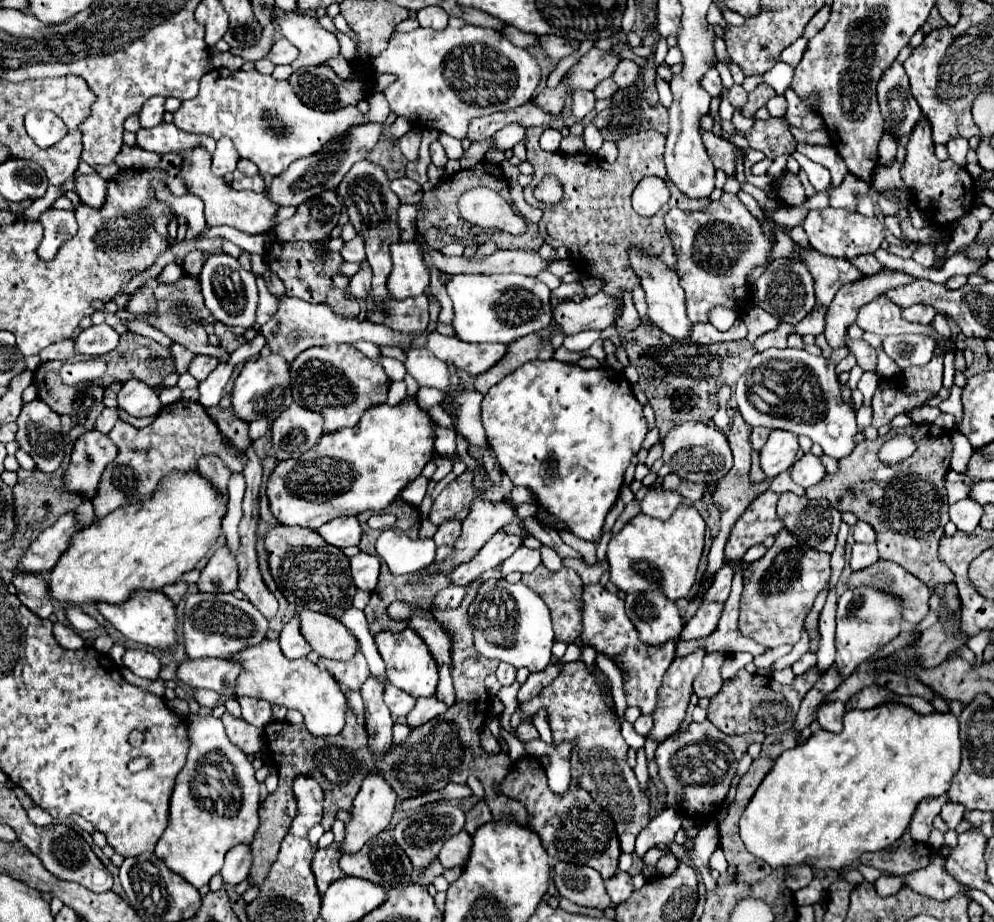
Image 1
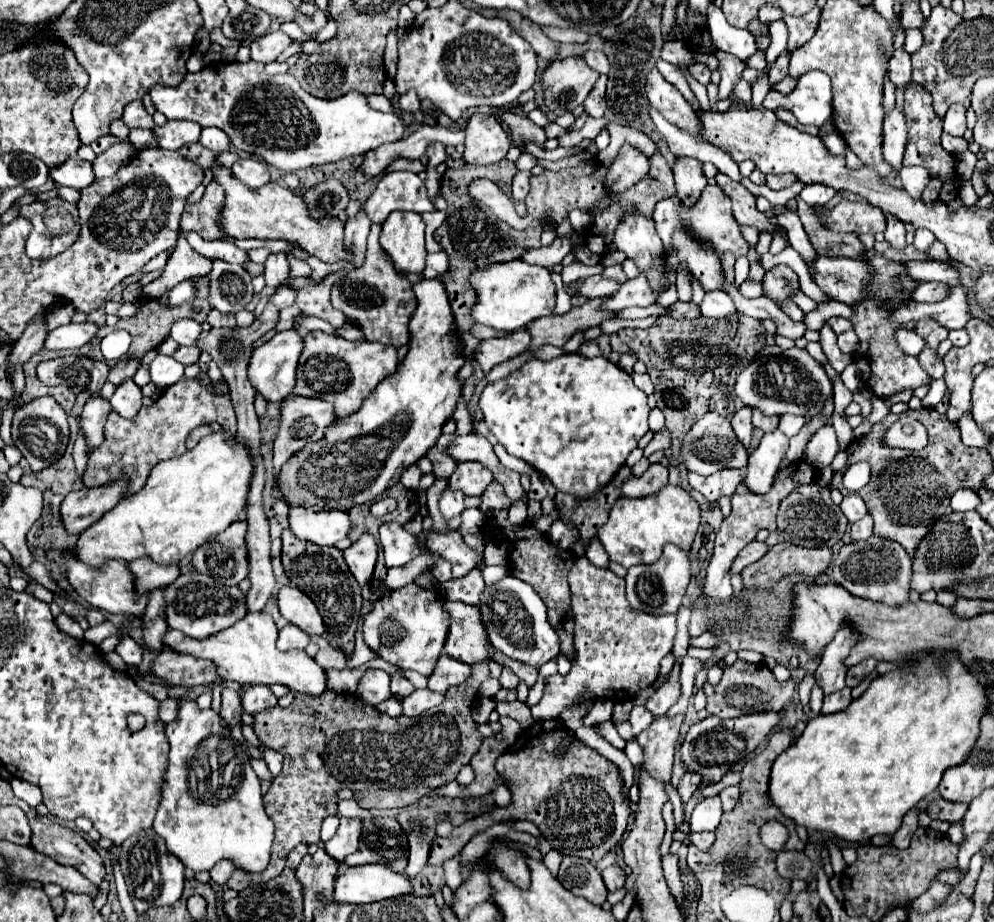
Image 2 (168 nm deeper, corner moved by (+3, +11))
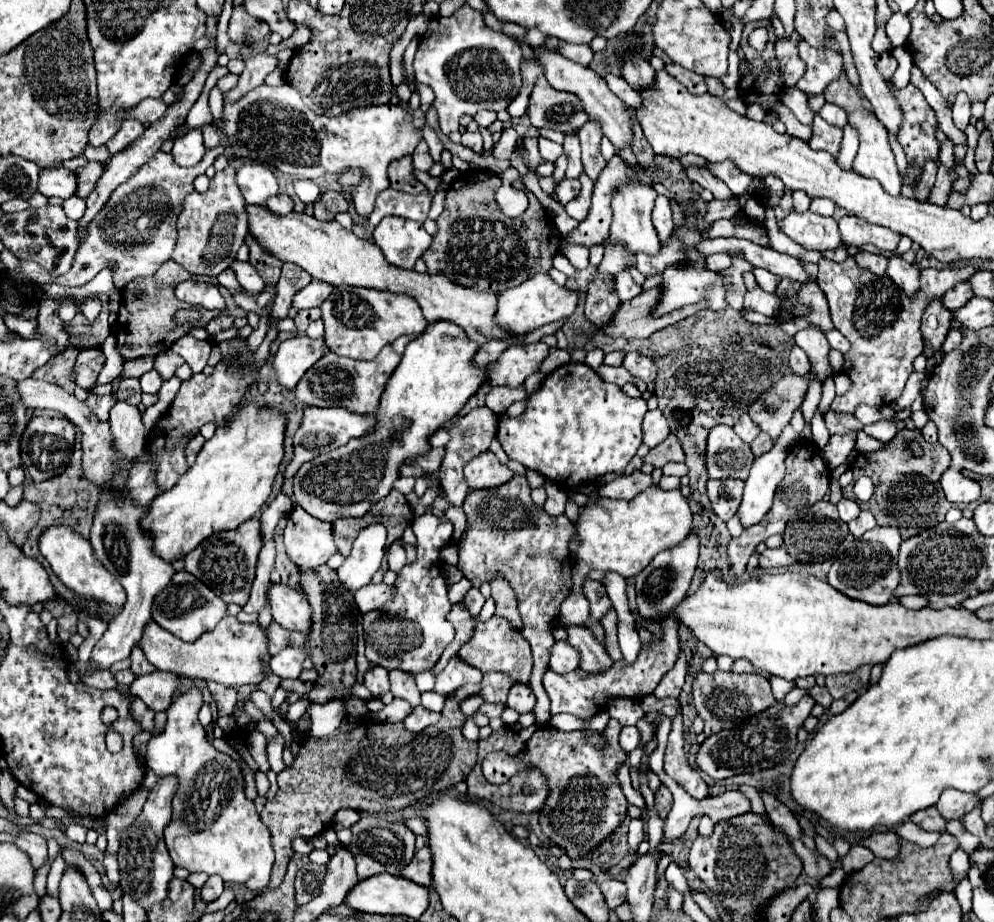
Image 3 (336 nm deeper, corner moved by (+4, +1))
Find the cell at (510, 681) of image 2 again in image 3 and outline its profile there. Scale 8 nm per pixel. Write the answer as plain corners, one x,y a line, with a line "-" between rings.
515,684
515,686
509,690
507,706
513,708
513,710
517,710
519,714
523,714
523,712
533,712
535,696
533,696
531,688
525,686
525,684

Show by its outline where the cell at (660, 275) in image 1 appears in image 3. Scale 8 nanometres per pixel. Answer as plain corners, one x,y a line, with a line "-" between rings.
625,186
625,190
617,190
617,198
613,198
613,224
611,224
609,242
621,244
627,256
635,256
639,252
657,256
661,250
657,232
651,222
655,198
657,198
657,192
651,186

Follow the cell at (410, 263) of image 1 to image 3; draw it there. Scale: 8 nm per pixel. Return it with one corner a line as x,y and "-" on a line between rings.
383,218
375,228
375,244
393,266
413,270
415,262
431,246
431,236
419,222
409,222
405,218

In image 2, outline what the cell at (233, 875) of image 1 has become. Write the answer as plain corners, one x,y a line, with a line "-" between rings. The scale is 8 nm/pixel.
220,860
212,870
210,870
210,878
212,878
212,882
216,882
216,884
226,884
228,882
228,878
230,878
230,874
234,872
234,864
230,862
230,860

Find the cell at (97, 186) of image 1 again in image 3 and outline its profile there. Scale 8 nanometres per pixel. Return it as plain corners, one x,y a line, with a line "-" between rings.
53,166
49,170
41,170
39,192
43,196
59,196
63,200
77,194
77,174
67,170
65,166

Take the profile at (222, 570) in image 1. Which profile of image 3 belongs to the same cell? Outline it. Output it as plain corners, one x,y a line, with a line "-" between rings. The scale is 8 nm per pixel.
247,520
235,530
209,536
201,546
191,550
185,556
185,570
191,572
201,582
205,582
217,596
225,598
225,602
235,602
245,606
255,578
255,564
259,550
261,550
259,520

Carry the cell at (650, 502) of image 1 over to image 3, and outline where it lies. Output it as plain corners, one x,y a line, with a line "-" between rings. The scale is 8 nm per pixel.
633,472
631,476
621,476
613,482
607,482
599,486
599,494
605,498
621,498
621,500
631,500
649,486
653,486
653,478
643,472

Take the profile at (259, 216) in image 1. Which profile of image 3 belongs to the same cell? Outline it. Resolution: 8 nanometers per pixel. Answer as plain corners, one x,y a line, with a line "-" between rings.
245,204
245,212
249,222
249,234
259,242
259,246
265,252
269,252
281,262
293,262
301,266
317,280
323,280
331,286
339,284
365,286
375,290
409,294
419,302
427,322
437,322
437,320
455,322
477,344
483,344
491,338
501,338
513,344
511,334
505,334
505,330
497,330
497,326
493,326
493,314
497,310
495,292
465,290
463,286
457,286
447,278
441,278
441,274
431,276
431,274
419,274
415,270
397,270
397,266
385,260
381,248
375,242
357,238
353,232
341,228
339,222
335,220
321,222
315,216
297,210
289,212
287,216
279,216
267,210
267,206
253,206
253,204

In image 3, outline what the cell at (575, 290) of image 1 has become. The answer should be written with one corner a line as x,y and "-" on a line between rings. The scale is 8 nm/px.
619,272
613,278
613,286
615,286
615,294
619,296
621,302
635,298
637,294
641,294
641,286
637,286
631,278
629,272

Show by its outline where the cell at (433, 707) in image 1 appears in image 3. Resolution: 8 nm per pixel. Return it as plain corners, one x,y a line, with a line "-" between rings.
417,706
417,708
413,708
413,712
403,720
403,724
405,724
405,728
407,728
409,732
421,732
423,728
437,724
439,718
441,718
439,712
431,712
431,710
423,708
423,706

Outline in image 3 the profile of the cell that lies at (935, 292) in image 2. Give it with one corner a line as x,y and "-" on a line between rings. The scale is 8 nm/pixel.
961,282
957,286
953,286
951,290
947,290
943,296
941,296
941,304
947,308
947,310
957,310
961,306
965,306
965,302
973,298
973,292
969,290
969,284

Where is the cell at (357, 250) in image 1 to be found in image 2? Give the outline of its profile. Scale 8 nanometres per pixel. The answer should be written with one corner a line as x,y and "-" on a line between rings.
392,172
378,182
364,210
370,220
386,220
392,210
428,212
434,210
434,204
428,200
424,182
414,172

